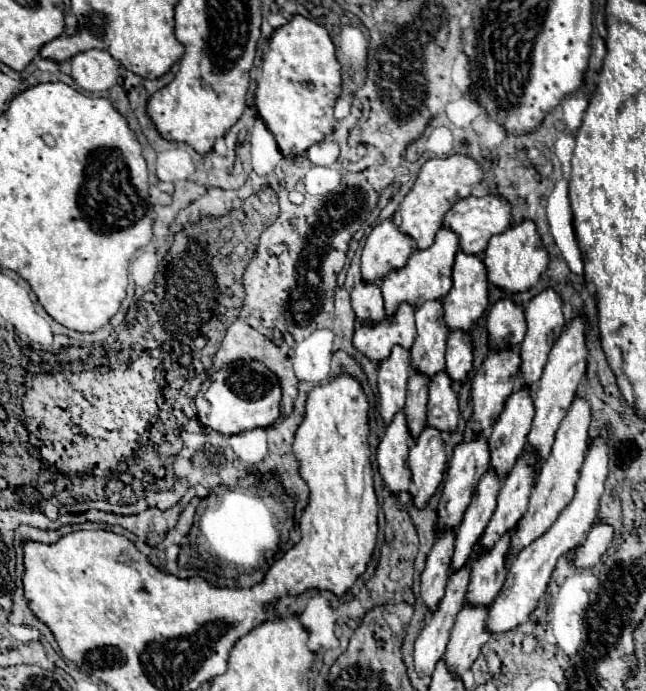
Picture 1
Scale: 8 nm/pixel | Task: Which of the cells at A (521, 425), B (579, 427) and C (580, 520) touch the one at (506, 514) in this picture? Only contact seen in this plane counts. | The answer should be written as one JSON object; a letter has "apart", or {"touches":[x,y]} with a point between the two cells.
{"A":{"touches":[514,465]},"B":{"touches":[527,502]},"C":"apart"}

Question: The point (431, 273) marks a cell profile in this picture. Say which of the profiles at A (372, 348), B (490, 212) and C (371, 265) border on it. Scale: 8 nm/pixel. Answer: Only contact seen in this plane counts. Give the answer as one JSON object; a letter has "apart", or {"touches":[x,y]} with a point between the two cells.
{"A":{"touches":[399,306]},"B":{"touches":[454,234]},"C":{"touches":[399,269]}}

